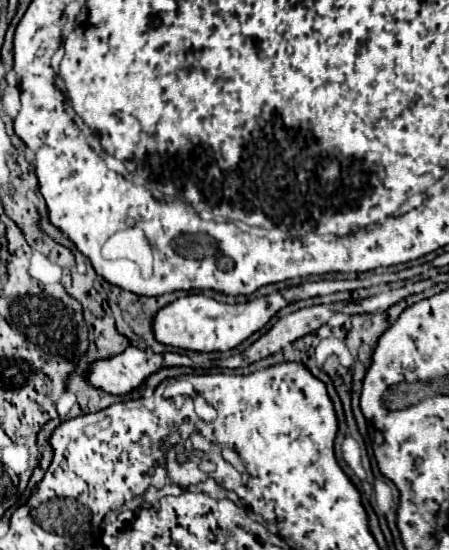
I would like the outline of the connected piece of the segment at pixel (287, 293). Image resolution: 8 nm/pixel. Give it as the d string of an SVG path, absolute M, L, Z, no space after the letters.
M374 274L368 278L356 278L356 280L320 280L320 282L306 282L296 288L284 288L280 292L274 292L270 296L254 298L242 304L224 304L214 298L208 298L204 294L190 294L174 300L172 304L164 306L160 314L154 318L154 334L156 340L168 346L178 346L184 350L194 350L194 352L224 352L230 348L236 348L240 342L244 342L248 336L258 332L262 326L268 324L268 320L284 306L296 300L306 300L314 296L326 296L334 294L340 290L356 290L356 288L368 288L380 282L394 282L398 280L398 274Z

